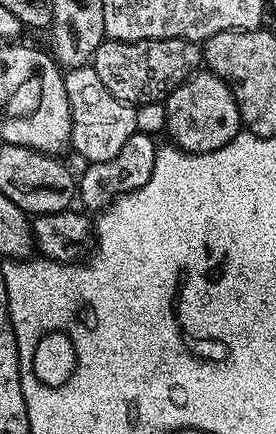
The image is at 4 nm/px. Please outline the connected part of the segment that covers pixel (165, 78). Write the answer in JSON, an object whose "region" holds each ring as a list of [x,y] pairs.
{"region":[[[105,38],[94,50],[92,65],[112,97],[137,105],[165,101],[185,79],[199,70],[203,59],[203,48],[187,39],[145,39],[129,43]]]}

